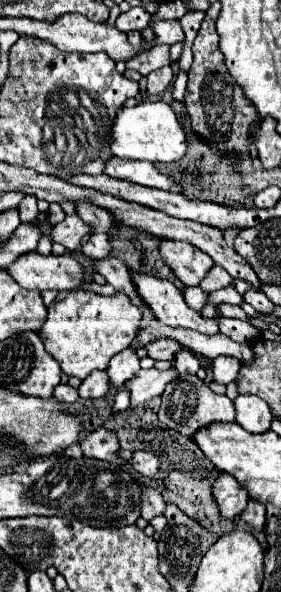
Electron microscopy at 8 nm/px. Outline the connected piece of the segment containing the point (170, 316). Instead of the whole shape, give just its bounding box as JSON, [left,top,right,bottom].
[131,272,217,334]

